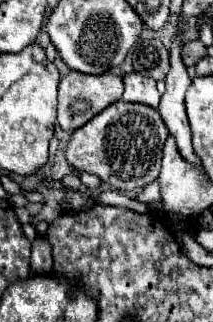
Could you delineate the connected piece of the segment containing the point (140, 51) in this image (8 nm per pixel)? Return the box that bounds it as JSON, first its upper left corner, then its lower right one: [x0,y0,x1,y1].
[131,40,169,80]

